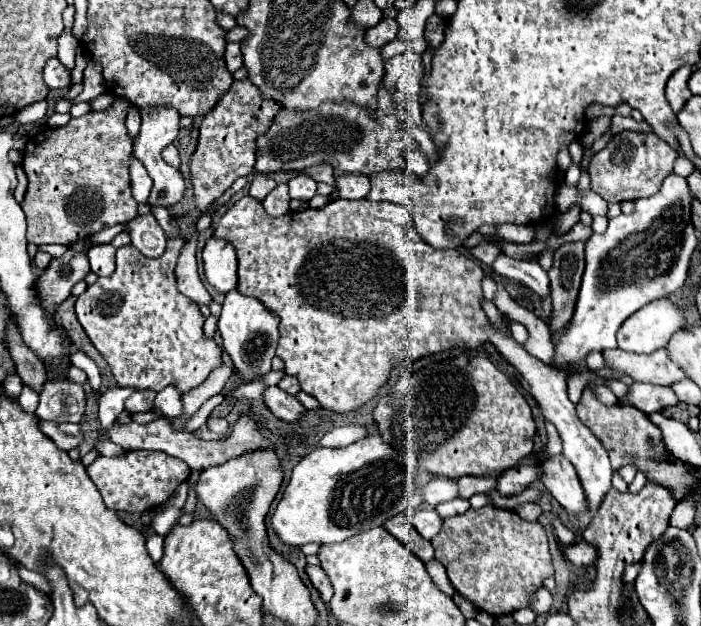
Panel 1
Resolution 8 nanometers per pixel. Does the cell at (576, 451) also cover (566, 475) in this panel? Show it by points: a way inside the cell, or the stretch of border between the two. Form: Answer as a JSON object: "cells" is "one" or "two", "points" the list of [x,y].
{"cells":"two","points":[[563,454],[576,468],[578,479],[580,479],[586,496],[587,511],[585,514],[581,514],[579,518],[573,520]]}

